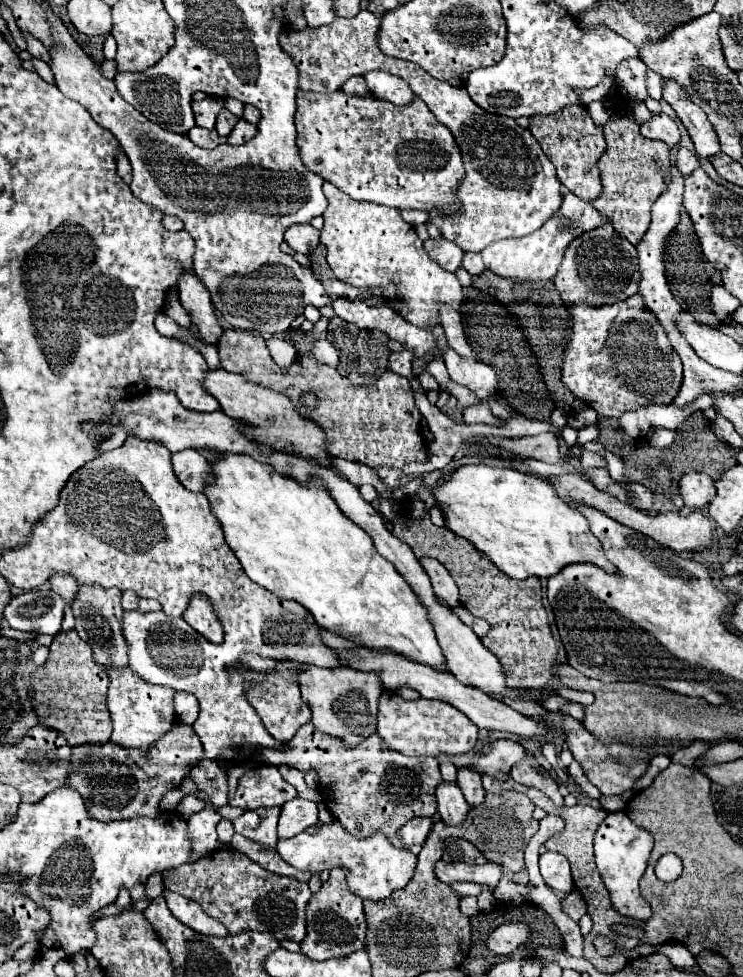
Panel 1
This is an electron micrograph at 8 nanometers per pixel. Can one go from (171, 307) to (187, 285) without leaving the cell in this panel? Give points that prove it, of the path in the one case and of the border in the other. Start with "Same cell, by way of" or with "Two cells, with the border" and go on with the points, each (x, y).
Two cells, with the border (177, 287), (180, 304), (182, 304), (184, 310), (187, 310), (187, 313), (190, 315), (191, 318), (191, 329), (189, 329), (189, 331)

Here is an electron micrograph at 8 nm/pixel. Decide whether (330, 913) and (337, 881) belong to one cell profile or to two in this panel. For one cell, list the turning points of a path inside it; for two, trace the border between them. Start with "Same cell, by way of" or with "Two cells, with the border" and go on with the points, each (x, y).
Same cell, by way of (333, 897)

